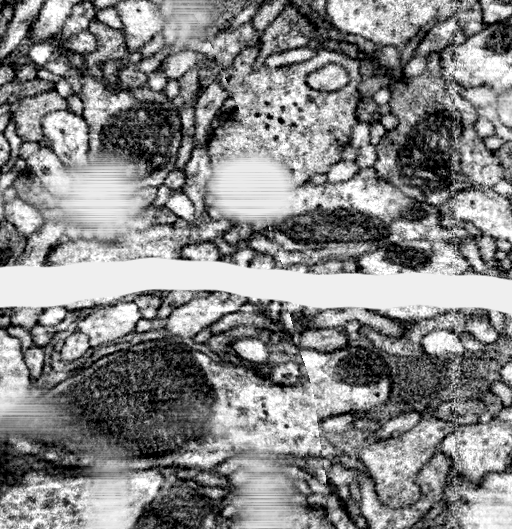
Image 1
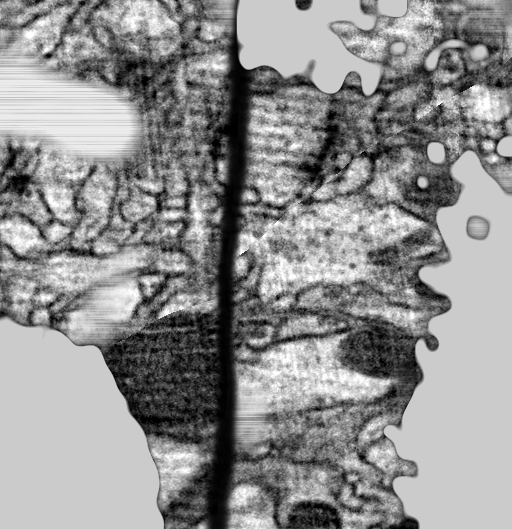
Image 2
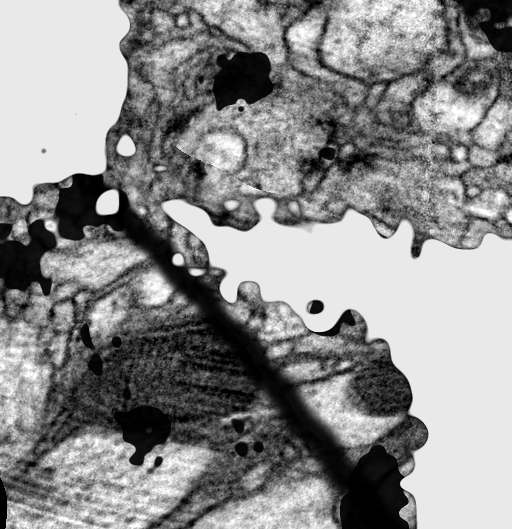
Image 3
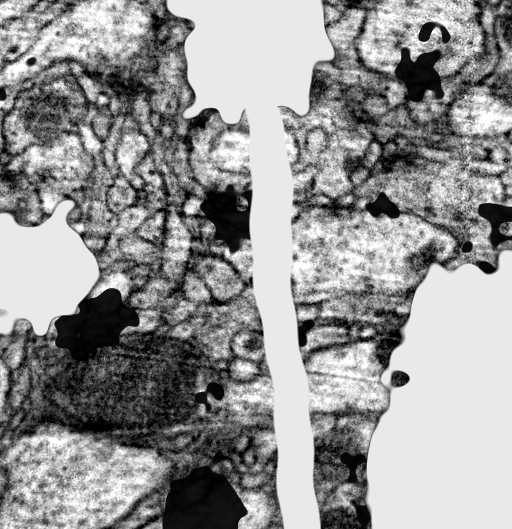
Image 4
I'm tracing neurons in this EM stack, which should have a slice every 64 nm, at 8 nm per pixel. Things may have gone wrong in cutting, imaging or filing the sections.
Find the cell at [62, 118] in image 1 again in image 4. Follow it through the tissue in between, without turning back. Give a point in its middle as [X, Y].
[64, 163]

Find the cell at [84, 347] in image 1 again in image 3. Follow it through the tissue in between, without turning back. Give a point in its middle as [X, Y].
[108, 313]

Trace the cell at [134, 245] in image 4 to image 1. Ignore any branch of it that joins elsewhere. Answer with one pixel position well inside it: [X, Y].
[209, 253]

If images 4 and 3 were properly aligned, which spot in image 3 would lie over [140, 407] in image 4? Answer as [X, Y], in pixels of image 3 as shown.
[193, 398]

